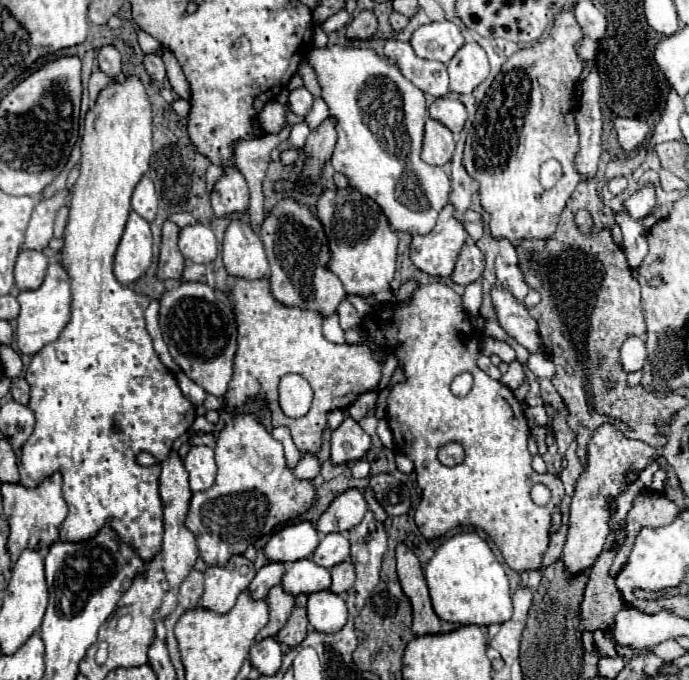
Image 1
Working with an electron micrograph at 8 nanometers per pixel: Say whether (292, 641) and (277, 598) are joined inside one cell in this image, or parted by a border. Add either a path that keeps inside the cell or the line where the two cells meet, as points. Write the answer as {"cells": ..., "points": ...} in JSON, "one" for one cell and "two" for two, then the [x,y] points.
{"cells":"two","points":[[276,637],[276,634],[278,634],[278,632],[286,625],[287,619],[291,616],[292,610],[295,606],[295,597]]}

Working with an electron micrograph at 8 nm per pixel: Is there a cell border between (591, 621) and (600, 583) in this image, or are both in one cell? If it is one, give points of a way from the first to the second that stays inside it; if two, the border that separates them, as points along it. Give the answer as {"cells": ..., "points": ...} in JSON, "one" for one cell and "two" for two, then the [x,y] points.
{"cells":"one","points":[[600,610]]}

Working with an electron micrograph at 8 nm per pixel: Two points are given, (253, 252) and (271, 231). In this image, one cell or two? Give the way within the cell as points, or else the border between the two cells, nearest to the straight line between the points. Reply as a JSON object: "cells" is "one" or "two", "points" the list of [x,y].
{"cells":"two","points":[[259,233],[269,262],[269,274],[266,278]]}

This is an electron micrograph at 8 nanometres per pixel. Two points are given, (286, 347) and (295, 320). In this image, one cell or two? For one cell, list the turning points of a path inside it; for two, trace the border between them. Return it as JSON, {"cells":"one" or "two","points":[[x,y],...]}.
{"cells":"one","points":[[284,345]]}

